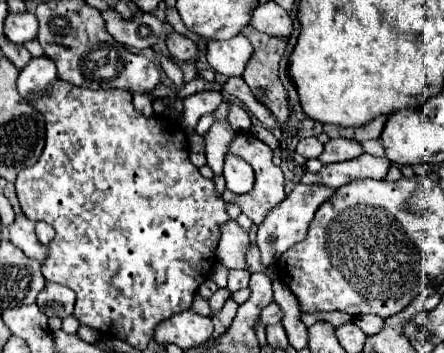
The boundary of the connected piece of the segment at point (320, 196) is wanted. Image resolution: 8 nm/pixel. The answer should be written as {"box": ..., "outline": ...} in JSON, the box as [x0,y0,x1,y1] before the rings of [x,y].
{"box":[257,184,335,266],"outline":[[[297,184],[293,188],[293,192],[277,206],[273,208],[273,212],[269,212],[265,216],[265,220],[259,224],[259,232],[257,232],[257,246],[261,250],[261,258],[263,258],[263,264],[265,266],[271,266],[279,256],[281,252],[285,252],[289,246],[305,240],[307,236],[307,228],[313,220],[313,214],[317,212],[317,208],[327,200],[331,198],[335,190],[333,188],[327,188],[327,186],[305,186],[305,184]]]}

